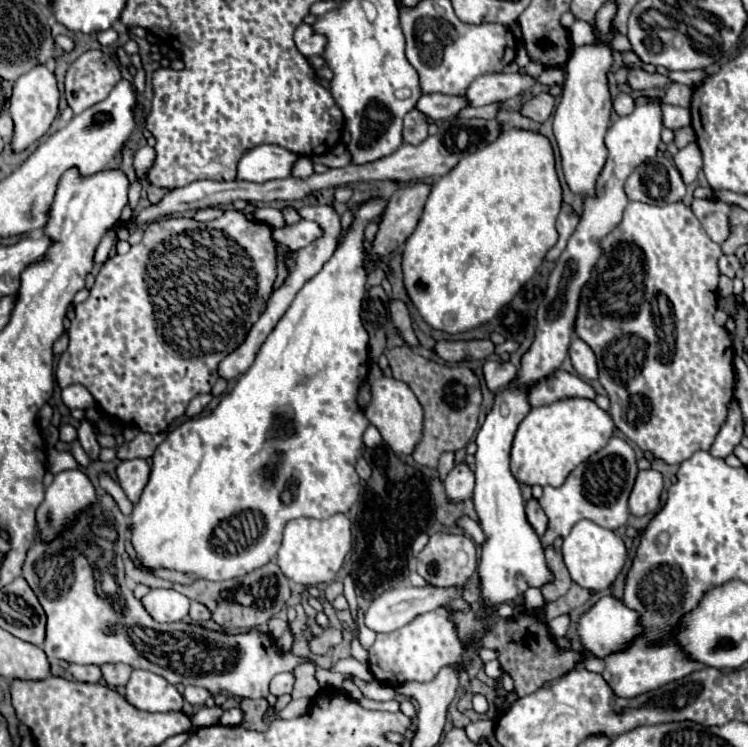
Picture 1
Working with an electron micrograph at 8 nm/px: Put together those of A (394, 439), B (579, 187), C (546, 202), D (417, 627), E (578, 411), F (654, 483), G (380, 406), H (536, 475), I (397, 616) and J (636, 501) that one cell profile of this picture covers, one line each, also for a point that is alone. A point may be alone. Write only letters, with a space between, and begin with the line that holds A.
A G
B
C
D
E H
F J
I

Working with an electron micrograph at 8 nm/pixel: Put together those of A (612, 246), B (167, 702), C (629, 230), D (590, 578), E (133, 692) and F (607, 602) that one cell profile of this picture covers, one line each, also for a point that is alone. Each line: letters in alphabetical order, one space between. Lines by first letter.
A C
B E
D
F

